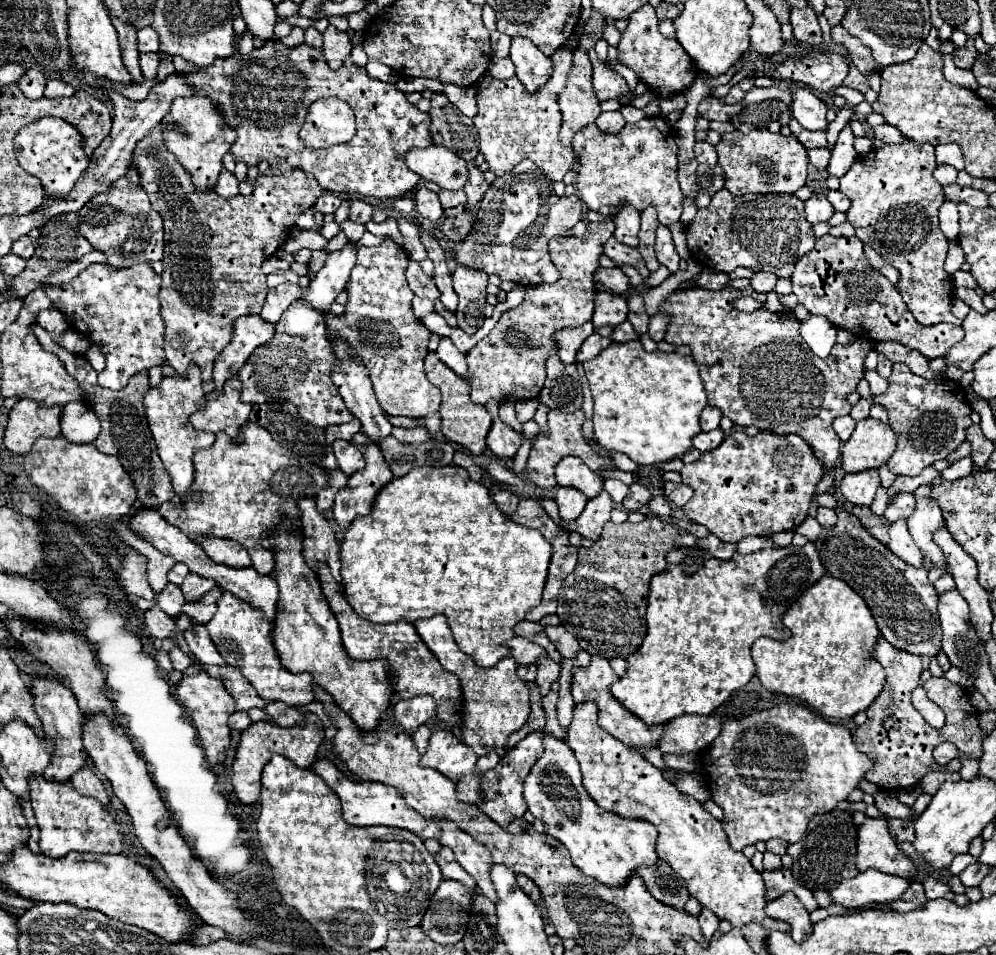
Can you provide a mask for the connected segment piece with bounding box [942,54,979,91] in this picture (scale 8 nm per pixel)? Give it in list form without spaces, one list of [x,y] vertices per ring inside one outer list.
[[[942,54],[942,57],[944,61],[944,76],[949,82],[972,91],[976,91],[977,88],[979,88],[976,78],[971,70],[960,69],[954,65],[952,54]]]

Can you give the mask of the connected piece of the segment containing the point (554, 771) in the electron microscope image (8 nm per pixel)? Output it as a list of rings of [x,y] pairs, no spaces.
[[[550,734],[544,736],[544,754],[542,758],[532,766],[532,772],[528,774],[526,782],[524,782],[524,800],[528,804],[528,810],[534,814],[534,818],[542,820],[546,826],[546,834],[554,836],[556,840],[560,840],[570,856],[572,862],[590,878],[596,878],[598,882],[606,884],[606,886],[614,886],[620,888],[628,882],[628,878],[636,872],[636,866],[654,866],[658,862],[658,854],[654,850],[656,846],[656,826],[648,824],[644,820],[624,820],[616,814],[604,812],[598,804],[592,802],[592,798],[588,796],[588,792],[582,786],[582,774],[580,774],[580,766],[572,754],[572,750],[568,748],[568,744],[564,740],[558,740]]]

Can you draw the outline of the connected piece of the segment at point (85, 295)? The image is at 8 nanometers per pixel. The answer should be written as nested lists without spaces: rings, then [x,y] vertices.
[[[148,262],[128,270],[114,270],[108,264],[90,264],[68,284],[48,288],[48,298],[60,310],[68,324],[90,342],[100,344],[106,356],[106,368],[98,374],[98,384],[110,390],[122,390],[128,378],[140,370],[164,364],[164,322],[160,316],[160,274]]]

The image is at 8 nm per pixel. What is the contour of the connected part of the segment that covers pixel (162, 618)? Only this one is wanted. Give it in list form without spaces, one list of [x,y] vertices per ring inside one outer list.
[[[154,606],[152,610],[146,612],[146,624],[148,624],[148,630],[154,638],[160,638],[160,640],[162,638],[172,638],[182,652],[186,652],[188,656],[192,654],[186,640],[184,640],[184,636],[182,636],[182,632],[178,630],[176,622],[168,614],[164,614],[158,606]]]

